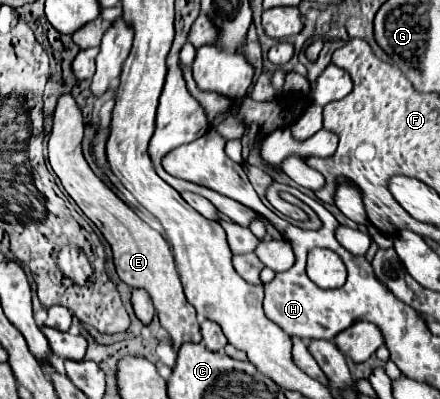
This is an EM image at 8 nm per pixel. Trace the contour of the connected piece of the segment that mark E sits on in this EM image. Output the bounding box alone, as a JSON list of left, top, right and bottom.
[49,93,201,351]

